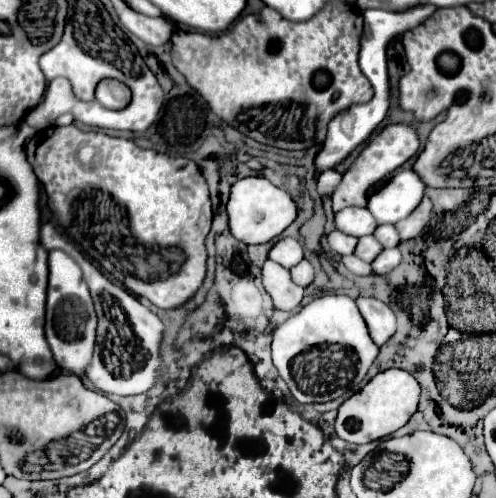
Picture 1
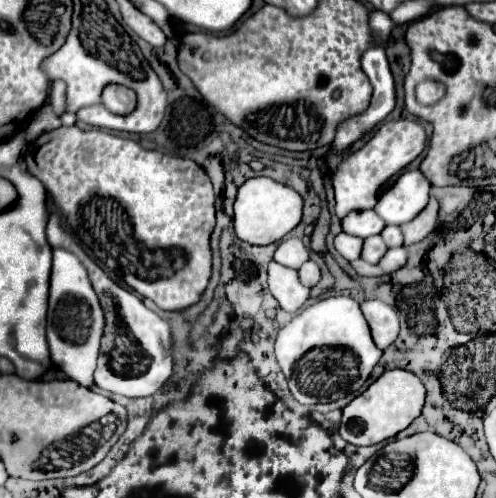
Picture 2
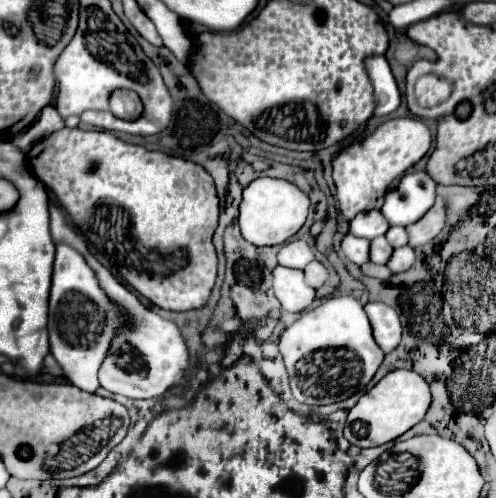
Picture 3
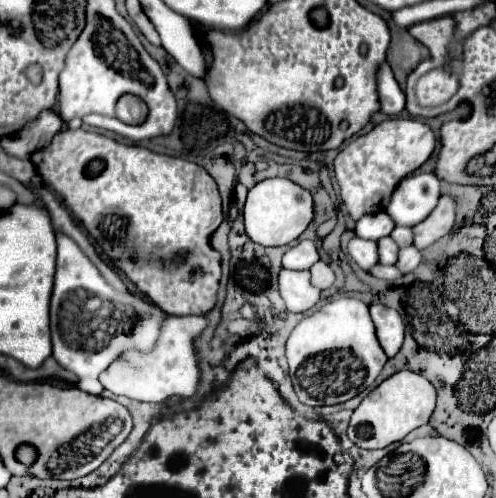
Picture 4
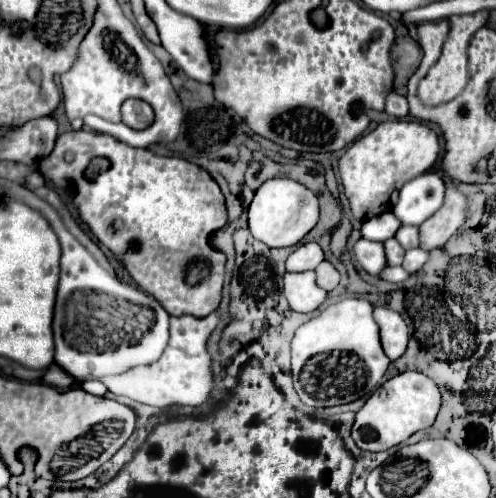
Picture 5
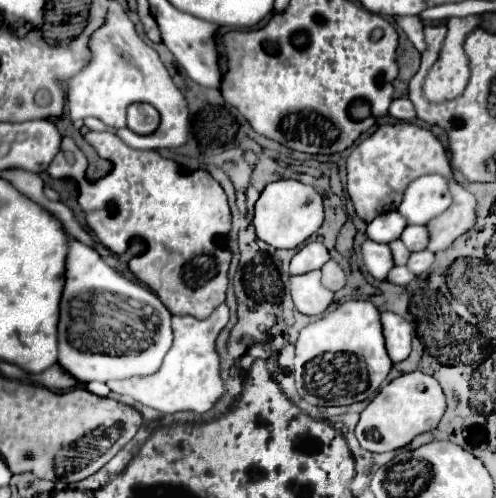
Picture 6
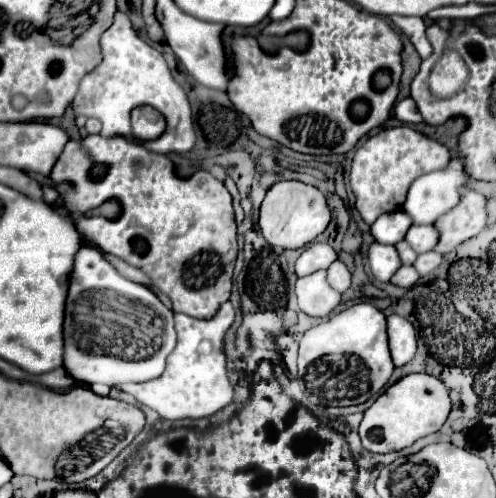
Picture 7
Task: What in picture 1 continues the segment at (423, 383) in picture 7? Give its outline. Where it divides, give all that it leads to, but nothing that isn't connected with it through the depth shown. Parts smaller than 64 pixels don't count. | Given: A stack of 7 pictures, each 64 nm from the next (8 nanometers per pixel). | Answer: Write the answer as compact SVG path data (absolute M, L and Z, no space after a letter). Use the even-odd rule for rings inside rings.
M384 370L376 374L360 392L350 396L340 408L336 418L336 434L352 444L368 444L382 440L402 428L418 410L420 384L406 370Z

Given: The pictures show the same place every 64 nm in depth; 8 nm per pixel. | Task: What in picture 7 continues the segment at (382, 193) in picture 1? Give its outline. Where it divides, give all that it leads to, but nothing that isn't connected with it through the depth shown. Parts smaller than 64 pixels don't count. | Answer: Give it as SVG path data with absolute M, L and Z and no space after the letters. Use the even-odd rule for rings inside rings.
M452 158L446 168L414 180L402 208L412 216L414 224L434 224L436 218L460 202L460 188L468 180L470 176L464 172L464 164Z

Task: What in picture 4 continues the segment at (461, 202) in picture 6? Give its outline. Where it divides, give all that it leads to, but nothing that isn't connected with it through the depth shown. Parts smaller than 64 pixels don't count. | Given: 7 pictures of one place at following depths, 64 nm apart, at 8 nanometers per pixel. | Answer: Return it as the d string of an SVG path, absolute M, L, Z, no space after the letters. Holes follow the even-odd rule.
M454 196L440 198L434 212L424 222L420 222L412 228L414 230L414 246L418 250L432 246L442 236L452 232L454 222L456 222L456 200L454 200Z

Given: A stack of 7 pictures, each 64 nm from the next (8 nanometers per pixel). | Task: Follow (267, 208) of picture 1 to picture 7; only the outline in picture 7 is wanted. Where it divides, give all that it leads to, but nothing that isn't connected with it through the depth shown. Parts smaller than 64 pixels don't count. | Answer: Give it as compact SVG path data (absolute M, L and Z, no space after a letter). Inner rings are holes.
M276 182L262 202L260 230L272 246L302 248L328 228L330 218L332 214L326 204L326 196L318 188L304 182Z

